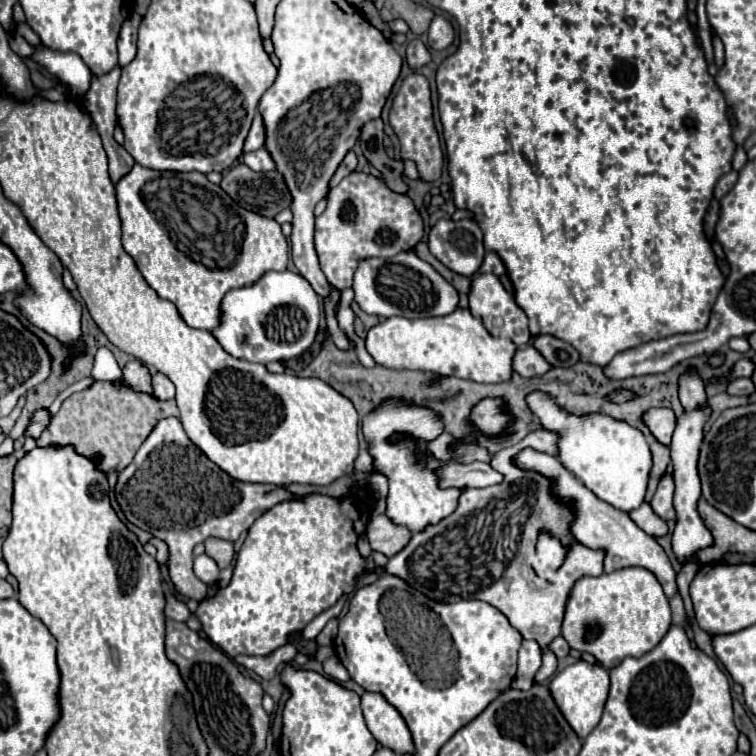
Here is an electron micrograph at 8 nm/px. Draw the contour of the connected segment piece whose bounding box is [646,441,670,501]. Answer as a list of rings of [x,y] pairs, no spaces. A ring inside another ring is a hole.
[[[652,441],[652,443],[650,443],[650,451],[652,451],[652,457],[654,457],[654,467],[652,467],[652,473],[650,473],[650,483],[648,483],[646,501],[652,499],[652,495],[654,495],[654,491],[656,491],[662,475],[666,473],[668,465],[670,465],[670,451],[668,451],[668,447],[660,445],[658,441]]]

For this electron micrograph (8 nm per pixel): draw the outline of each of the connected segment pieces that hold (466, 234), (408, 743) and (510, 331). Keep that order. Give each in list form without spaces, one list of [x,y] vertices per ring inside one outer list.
[[[440,219],[428,235],[430,253],[454,273],[472,277],[484,259],[482,231],[472,219]]]
[[[364,693],[360,697],[360,705],[370,733],[376,737],[380,745],[392,747],[392,751],[408,751],[414,755],[412,735],[398,709],[392,707],[384,699],[384,695]]]
[[[476,273],[470,289],[470,311],[474,317],[480,317],[484,327],[494,337],[508,337],[514,345],[522,347],[530,341],[530,329],[528,329],[528,317],[526,313],[516,305],[514,295],[510,295],[496,275],[492,273]]]

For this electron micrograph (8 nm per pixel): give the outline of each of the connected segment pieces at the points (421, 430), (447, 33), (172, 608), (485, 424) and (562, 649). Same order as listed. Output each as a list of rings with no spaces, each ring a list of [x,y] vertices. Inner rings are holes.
[[[392,397],[392,399],[384,399],[374,411],[370,411],[364,421],[362,421],[362,433],[364,439],[368,443],[368,453],[372,455],[372,469],[382,473],[388,479],[388,497],[386,497],[386,515],[396,523],[396,525],[406,525],[410,533],[418,533],[424,531],[428,525],[436,525],[442,519],[446,519],[448,515],[452,515],[458,507],[458,497],[460,497],[460,489],[456,487],[448,487],[442,489],[438,485],[438,475],[434,469],[428,467],[426,459],[432,457],[430,451],[426,451],[426,445],[430,441],[434,441],[438,435],[444,433],[444,421],[438,413],[434,413],[430,407],[420,407],[420,405],[410,405],[404,399]],[[392,435],[402,435],[400,441],[392,441]],[[416,453],[424,453],[422,461],[416,461],[414,455]]]
[[[436,15],[432,19],[432,25],[428,29],[428,45],[436,51],[446,49],[450,43],[454,41],[454,29],[450,25],[448,19],[444,19],[442,15]]]
[[[166,593],[166,609],[164,609],[164,613],[166,613],[168,619],[174,619],[174,621],[188,621],[188,617],[190,617],[188,607],[182,601],[174,599],[170,593]]]
[[[484,399],[472,409],[472,423],[486,435],[498,433],[504,425],[512,421],[512,417],[502,409],[504,401],[502,399]]]
[[[558,635],[558,637],[548,645],[548,649],[550,649],[558,659],[566,657],[566,655],[568,655],[568,651],[570,651],[570,647],[568,647],[568,643],[566,643],[566,639],[564,639],[562,635]]]

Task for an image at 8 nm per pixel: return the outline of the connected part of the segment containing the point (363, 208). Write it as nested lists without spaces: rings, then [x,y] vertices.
[[[350,173],[328,195],[326,211],[316,217],[314,245],[328,283],[344,291],[352,287],[358,263],[368,257],[392,257],[414,249],[424,235],[424,221],[412,199],[390,191],[382,179],[370,173]]]

